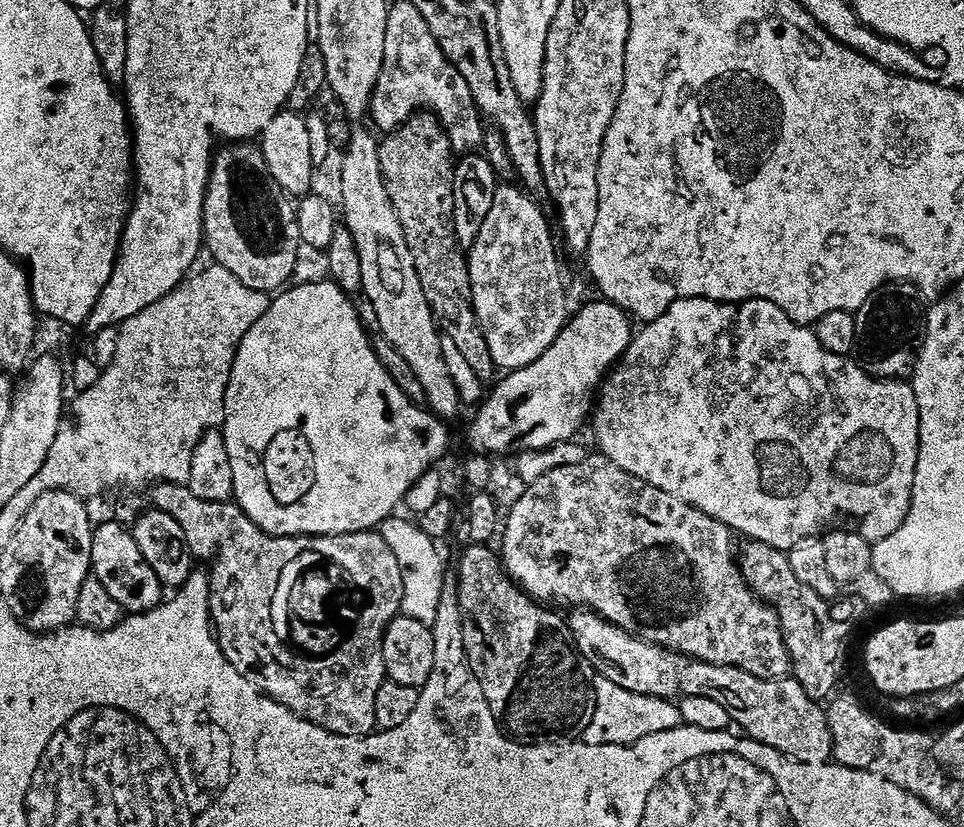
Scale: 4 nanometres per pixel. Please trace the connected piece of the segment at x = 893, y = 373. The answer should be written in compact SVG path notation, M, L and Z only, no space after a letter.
M907 282L885 284L860 309L856 325L863 347L865 344L876 351L859 353L858 363L866 374L875 380L904 380L915 373L926 327L926 304L916 285Z

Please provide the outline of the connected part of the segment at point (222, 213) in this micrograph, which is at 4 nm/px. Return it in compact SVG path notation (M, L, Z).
M232 142L215 153L208 192L204 196L204 244L207 255L209 252L215 263L230 270L230 274L234 274L242 286L250 286L250 290L276 294L292 280L300 245L296 210L288 193L274 182L266 166L266 158L255 143Z

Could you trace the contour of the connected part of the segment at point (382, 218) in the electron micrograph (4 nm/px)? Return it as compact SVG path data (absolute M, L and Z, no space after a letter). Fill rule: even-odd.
M353 131L352 141L342 157L344 169L340 172L339 203L342 205L343 223L350 234L354 234L358 258L362 260L362 296L368 299L381 334L396 347L397 354L408 363L413 378L420 383L432 415L452 422L462 410L459 391L443 361L442 333L426 302L426 294L398 222L398 214L390 202L390 194L386 194L377 137L368 132Z

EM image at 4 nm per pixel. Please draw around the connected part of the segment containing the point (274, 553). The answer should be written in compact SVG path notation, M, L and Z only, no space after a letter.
M157 483L151 492L152 500L156 503L153 505L159 511L170 514L170 518L174 518L178 526L182 526L184 541L188 543L188 550L193 557L197 561L212 560L208 585L208 610L211 623L214 625L214 635L224 652L224 657L236 668L247 670L249 673L264 672L263 691L276 698L286 698L288 708L304 720L314 722L320 728L325 728L327 732L333 732L335 736L373 735L376 728L374 698L380 685L386 680L386 673L380 659L380 642L384 629L400 612L400 568L396 565L395 554L390 550L390 546L386 546L379 531L355 532L345 536L270 536L260 529L235 502L223 504L194 498L190 489L182 484Z

